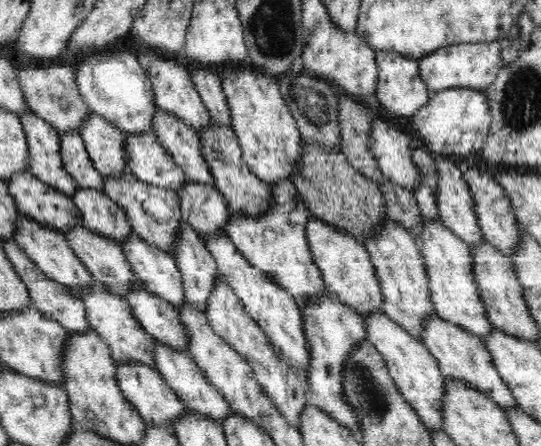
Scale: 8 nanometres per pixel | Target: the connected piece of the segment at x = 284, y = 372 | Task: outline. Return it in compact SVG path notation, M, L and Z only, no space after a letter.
M217 273L215 289L207 301L206 319L214 333L220 335L252 367L256 380L265 395L277 406L291 427L301 427L301 415L307 403L303 382L271 347L261 327L247 314L237 294L229 287L223 275Z

